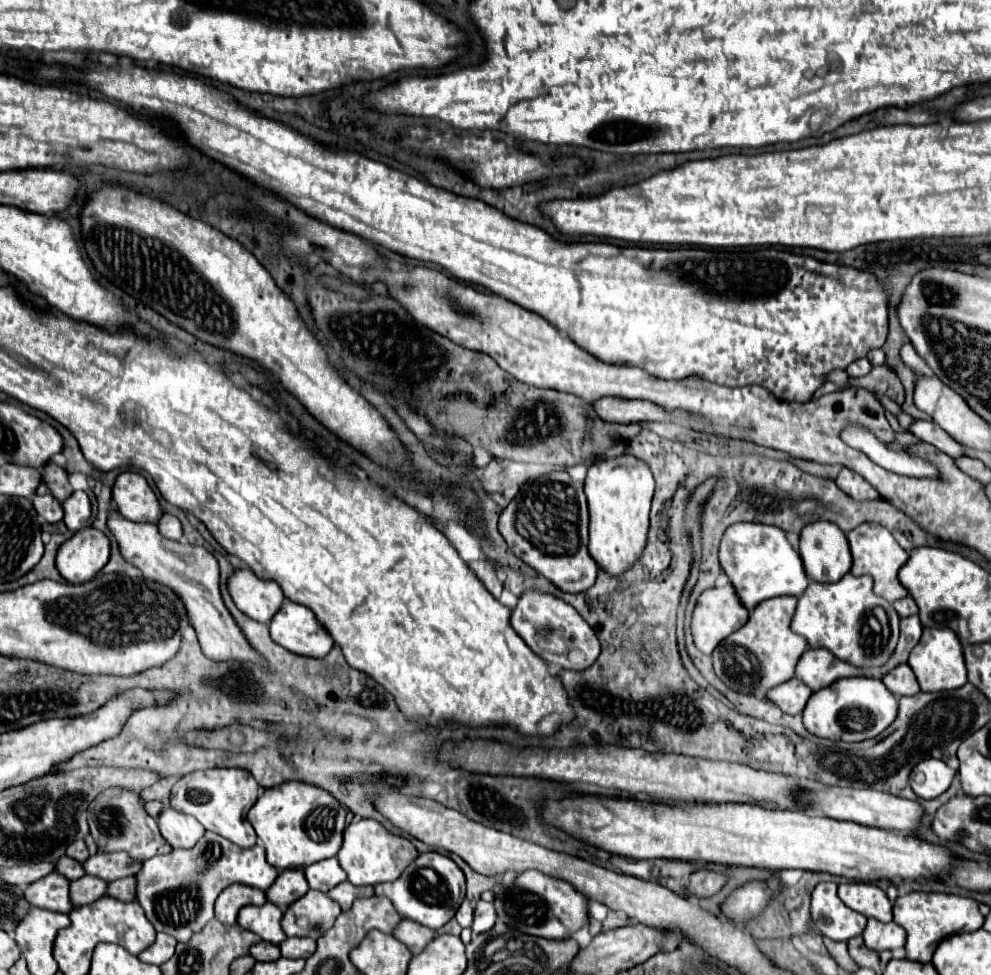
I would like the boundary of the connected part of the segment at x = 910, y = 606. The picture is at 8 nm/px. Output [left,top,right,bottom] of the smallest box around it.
[893,596,919,618]

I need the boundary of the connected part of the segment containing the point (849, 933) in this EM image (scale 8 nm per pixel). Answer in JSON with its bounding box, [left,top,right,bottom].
[811,882,867,942]

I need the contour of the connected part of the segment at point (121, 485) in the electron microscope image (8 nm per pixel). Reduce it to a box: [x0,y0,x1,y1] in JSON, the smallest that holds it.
[113,472,161,522]

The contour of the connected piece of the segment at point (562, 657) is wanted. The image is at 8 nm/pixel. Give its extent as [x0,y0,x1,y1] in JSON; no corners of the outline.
[511,588,601,670]

